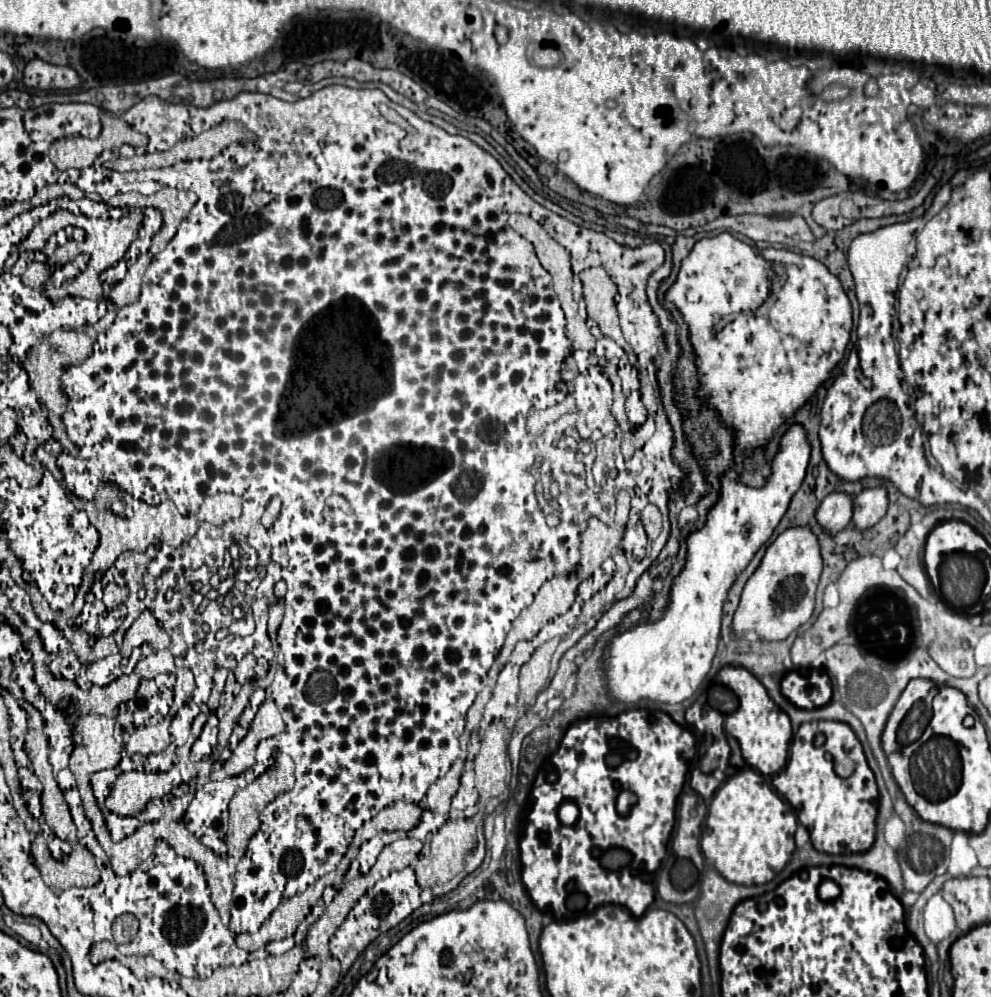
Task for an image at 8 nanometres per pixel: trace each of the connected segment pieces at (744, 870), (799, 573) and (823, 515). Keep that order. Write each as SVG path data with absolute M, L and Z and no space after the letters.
M743 768L727 778L715 792L701 834L701 852L707 864L725 880L745 886L765 884L771 882L791 858L795 850L795 830L797 818L791 806L777 796L761 774Z
M793 526L781 532L767 548L761 566L747 580L739 608L735 612L733 628L737 636L757 632L763 640L783 640L799 626L803 626L815 606L815 588L823 570L819 540L809 526Z
M845 492L829 494L817 510L817 520L829 534L837 534L837 530L843 530L851 522L851 518L853 518L853 496Z

